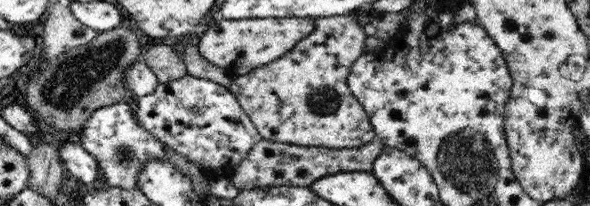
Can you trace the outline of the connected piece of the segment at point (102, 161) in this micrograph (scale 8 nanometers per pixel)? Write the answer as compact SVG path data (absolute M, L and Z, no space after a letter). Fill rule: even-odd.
M124 101L100 107L86 120L80 134L81 144L93 155L98 163L99 177L104 179L104 187L125 187L138 190L136 175L149 160L166 160L164 144L134 120L134 112Z

